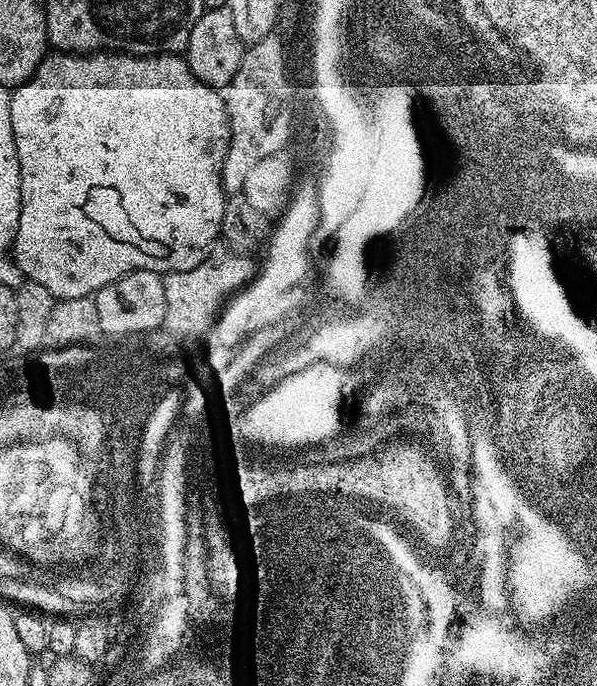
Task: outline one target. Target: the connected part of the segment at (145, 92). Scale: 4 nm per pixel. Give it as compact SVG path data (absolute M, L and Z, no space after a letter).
M93 52L91 54L48 54L44 61L36 68L36 73L31 76L25 84L12 92L10 102L10 126L14 126L14 146L18 150L18 162L20 163L20 217L18 218L18 230L16 240L12 243L11 253L15 259L16 267L20 270L20 275L25 281L33 280L38 282L38 286L46 286L50 294L56 300L66 298L82 298L83 296L95 297L98 290L110 286L118 278L122 278L131 272L138 270L150 270L165 274L167 272L186 271L192 267L198 267L206 259L210 250L210 242L221 239L221 228L223 226L223 210L226 193L222 182L222 170L224 169L224 159L228 153L228 143L230 142L230 126L228 125L228 115L224 105L223 95L217 89L208 84L204 84L199 78L188 69L187 59L176 54L165 54L163 56L130 56L118 52Z

